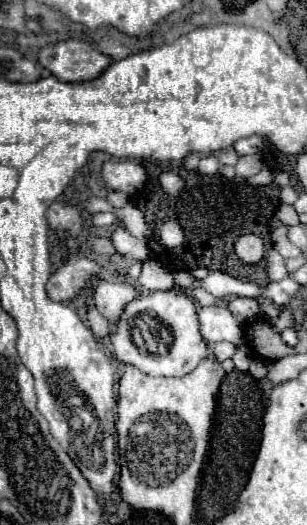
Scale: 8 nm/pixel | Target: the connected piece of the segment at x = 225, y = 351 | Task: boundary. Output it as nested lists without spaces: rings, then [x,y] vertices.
[[[215,343],[213,345],[213,355],[217,361],[223,361],[223,359],[229,359],[233,353],[235,353],[235,345],[233,343]]]

